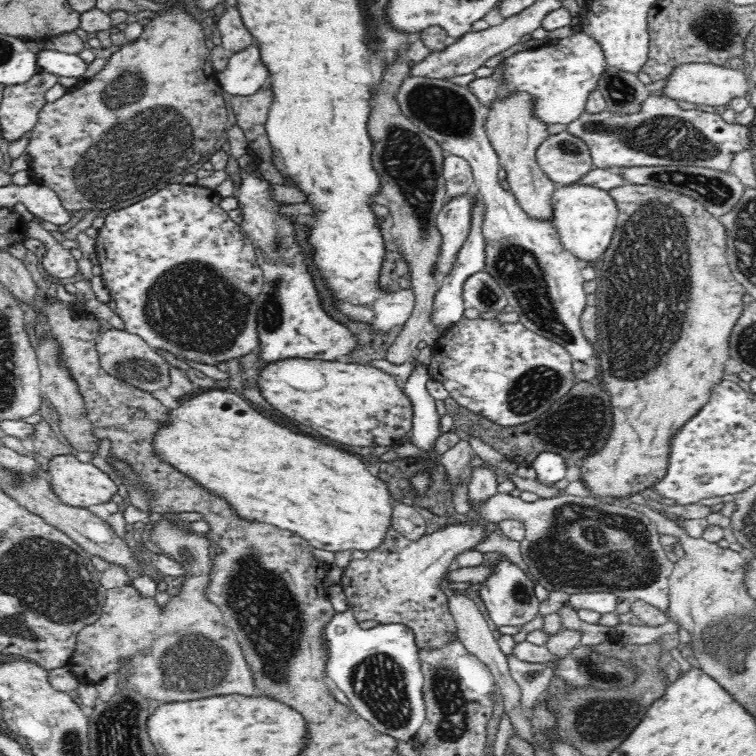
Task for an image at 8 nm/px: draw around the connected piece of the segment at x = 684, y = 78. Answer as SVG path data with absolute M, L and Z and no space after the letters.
M692 62L676 66L667 78L667 86L662 90L664 96L676 101L688 103L706 104L708 106L720 107L730 104L734 98L750 99L753 84L746 77L745 68L731 69L729 67L715 64Z

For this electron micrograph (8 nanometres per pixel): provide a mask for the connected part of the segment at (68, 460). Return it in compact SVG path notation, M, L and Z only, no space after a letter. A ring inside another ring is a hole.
M72 455L52 458L45 468L52 477L50 485L54 493L69 506L88 509L111 502L118 495L118 486L106 472L92 463L79 462Z

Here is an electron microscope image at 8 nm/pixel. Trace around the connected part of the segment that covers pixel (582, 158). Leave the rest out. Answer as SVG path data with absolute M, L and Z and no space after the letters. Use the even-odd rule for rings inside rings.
M567 130L548 136L538 146L536 160L557 186L579 182L594 168L588 145Z

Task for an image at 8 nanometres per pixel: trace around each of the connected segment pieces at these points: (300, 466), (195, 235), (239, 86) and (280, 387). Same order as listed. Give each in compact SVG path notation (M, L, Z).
M225 384L225 386L220 385L217 388L203 390L200 394L193 394L190 397L184 398L180 400L178 408L170 409L165 423L158 430L158 434L154 435L154 453L158 454L158 458L162 459L164 463L174 467L176 471L184 474L186 477L191 478L202 488L205 488L206 491L210 490L210 493L223 499L243 519L264 522L277 526L282 530L288 530L301 536L313 547L322 550L332 552L343 550L369 551L379 547L391 526L391 514L394 510L392 509L393 496L388 491L387 484L368 472L367 466L360 461L358 454L349 454L340 448L324 444L324 442L320 442L316 438L310 438L310 436L304 436L304 434L296 434L296 432L300 432L300 430L296 430L293 427L288 428L285 424L277 422L271 416L260 412L244 396L226 391Z
M167 183L150 197L140 200L128 207L112 211L105 216L104 226L100 228L95 238L95 262L101 268L101 278L109 290L111 300L116 302L114 312L122 318L125 329L142 337L152 349L162 348L172 352L174 356L183 360L194 360L202 364L216 365L232 358L242 357L254 348L258 348L258 329L256 326L258 298L262 292L264 277L263 270L257 262L257 254L252 239L246 234L240 225L226 211L220 207L222 196L214 189L201 185L184 185L182 183Z
M254 42L244 50L233 53L226 70L217 73L217 80L223 91L233 96L250 96L268 86L268 67L260 59L260 47Z
M283 358L269 362L258 373L259 378L252 383L261 391L266 402L280 410L282 414L318 430L320 434L336 440L336 443L351 447L388 446L402 441L412 430L412 402L395 376L372 365L358 363L320 362L318 359Z

